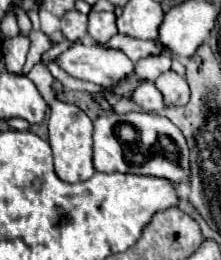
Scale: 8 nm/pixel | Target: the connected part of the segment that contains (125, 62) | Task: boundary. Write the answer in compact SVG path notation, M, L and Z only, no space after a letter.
M72 45L56 57L56 63L74 79L104 87L116 85L116 81L132 73L132 61L122 51L104 51L96 45Z

